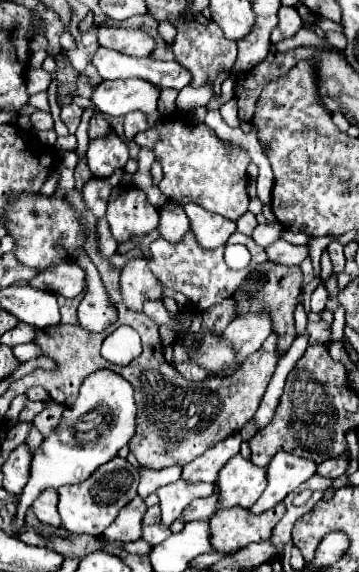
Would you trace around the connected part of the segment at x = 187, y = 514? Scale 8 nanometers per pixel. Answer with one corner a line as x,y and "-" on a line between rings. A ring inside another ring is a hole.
210,495
210,497
204,497
204,499
196,499
196,501
192,501
192,503
182,511
182,515
174,521
174,525
172,525
172,533
181,532
184,528
184,523
188,523
188,521
208,519
208,517
216,511
214,503
216,503
216,495

